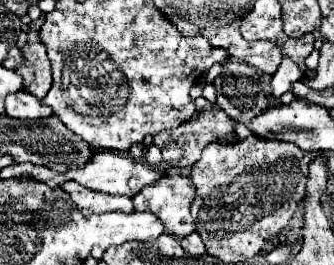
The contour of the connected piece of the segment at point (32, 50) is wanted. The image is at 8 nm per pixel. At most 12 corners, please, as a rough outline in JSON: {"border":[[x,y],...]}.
{"border":[[35,30],[17,68],[25,90],[45,98],[51,64]]}

